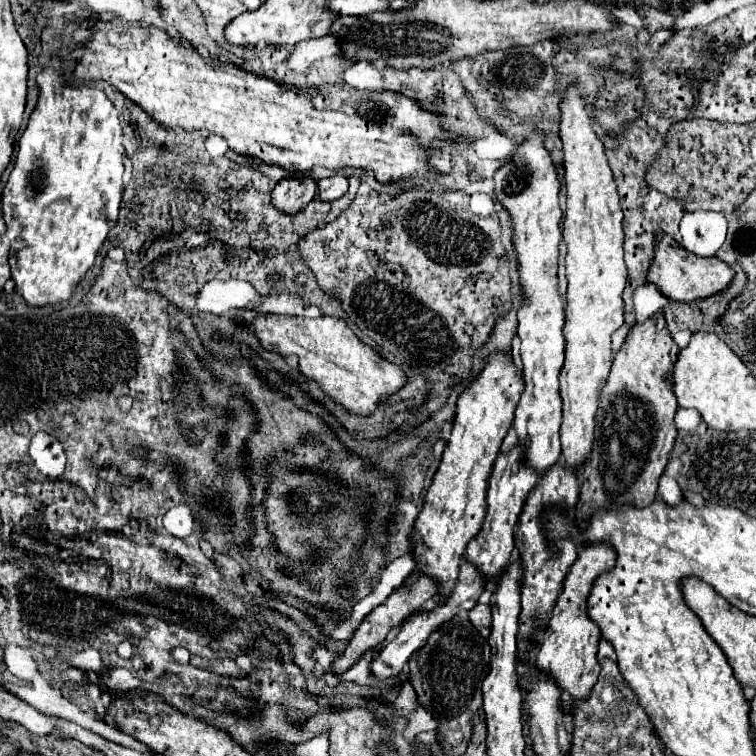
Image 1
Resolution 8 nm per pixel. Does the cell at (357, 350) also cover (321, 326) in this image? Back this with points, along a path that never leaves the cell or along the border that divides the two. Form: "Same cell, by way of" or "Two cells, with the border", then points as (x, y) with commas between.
Same cell, by way of (336, 342)

